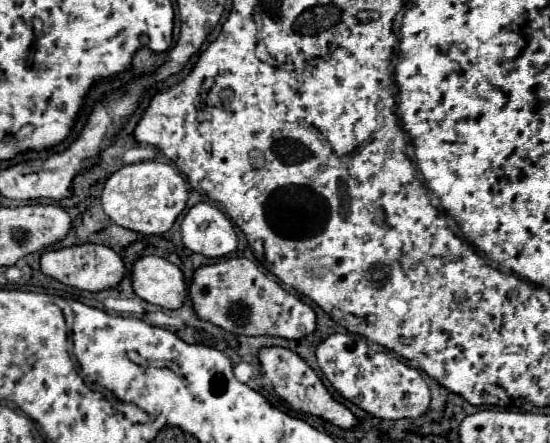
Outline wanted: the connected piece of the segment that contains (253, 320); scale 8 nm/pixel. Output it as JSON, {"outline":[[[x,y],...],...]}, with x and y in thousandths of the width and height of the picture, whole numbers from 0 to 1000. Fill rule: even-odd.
{"outline":[[[422,580],[389,598],[364,603],[345,643],[353,702],[364,720],[382,725],[429,756],[487,756],[516,765],[549,765],[575,743],[575,707],[549,675],[513,652],[484,625],[465,594],[444,580]]]}

